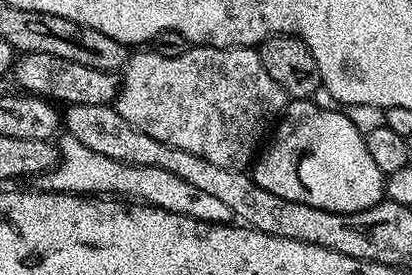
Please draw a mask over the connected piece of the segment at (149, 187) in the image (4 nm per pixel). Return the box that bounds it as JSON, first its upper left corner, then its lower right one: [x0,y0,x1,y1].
[33,135,235,225]

